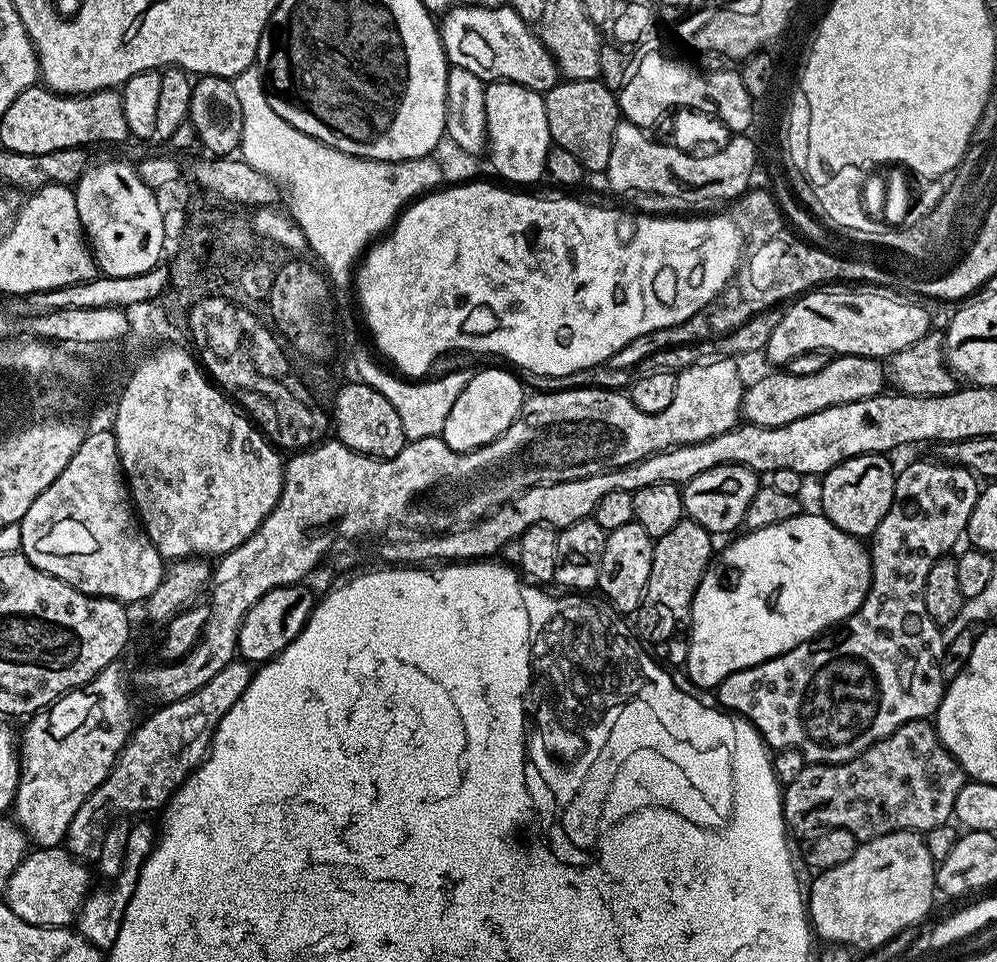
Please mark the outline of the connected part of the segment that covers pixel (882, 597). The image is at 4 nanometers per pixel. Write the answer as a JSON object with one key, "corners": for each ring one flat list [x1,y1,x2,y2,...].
{"corners":[[916,460,913,464,906,465,904,469,902,467,899,469,890,510,886,514,886,518,882,518,882,522,878,522,876,531,870,537,872,581,870,582,870,590,859,610,839,625,831,635,821,634,815,640,807,640,794,646,794,650,783,652,781,656,763,660,752,668,743,668,741,671,730,674,715,689,714,695,720,699,719,705,747,720,759,732,761,740,769,749,796,748,804,755,808,764,844,764,847,760,852,760,855,756,863,754,872,744,894,734,904,723,935,717,946,687,946,681,940,669,940,659,943,658,945,646,940,637,941,625,935,624,930,618,930,614,926,614,924,583,926,582,926,574,930,574,930,566,934,566,934,562,940,557,949,555,953,551,951,548,959,540,962,540,962,537,967,533,970,510,974,510,974,502,980,496,981,485,978,483,976,473,969,468,959,468,957,464,945,464,933,460]]}

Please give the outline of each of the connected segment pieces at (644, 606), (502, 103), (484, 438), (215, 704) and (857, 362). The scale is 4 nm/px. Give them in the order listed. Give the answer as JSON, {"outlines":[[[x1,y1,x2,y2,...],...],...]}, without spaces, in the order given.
{"outlines":[[[685,518,678,522,678,526,674,526,674,530,662,534,662,538,653,543,650,578,634,616,634,632,648,655,661,665,683,665,688,659,692,603,698,582,702,582,702,574,706,574,708,565,714,559,712,540,713,533,698,526,698,522]],[[497,80,485,87,486,156,492,159,492,168,512,186,528,186,535,180,544,180,548,149,553,147,550,126,546,122,543,95,511,80]],[[484,368,477,376,469,375,466,390,458,394,458,402,454,402,444,423,442,438,450,450,469,452,486,446,501,436,512,425,514,418,518,418,526,399,526,388,521,377,519,380,515,376,515,371,504,368]],[[232,661,222,666,222,670,218,670,218,674,210,678,210,682,206,682,206,686,190,693,186,698,157,707,157,712,150,713,144,721,141,719,133,727,131,736,118,754,116,765,112,767,102,786,95,788,86,798,86,802,78,806,78,814,74,814,74,822,70,822,68,827,66,837,68,851,85,862,94,862,98,854,102,854,102,842,106,838,108,827,117,817,127,817,129,815,127,812,152,812,155,808,163,809,173,794,183,786,184,779,204,761,204,757,211,749,212,735,216,733,218,722,222,722,225,714,245,693,253,675,253,667,247,661]],[[837,355,818,374,794,376,784,370,776,370,773,376,749,383,744,390,742,416,749,424,763,428,786,426,806,414,826,410,846,402,858,402,862,398,879,396,886,388,886,368,879,359,870,356]]]}

